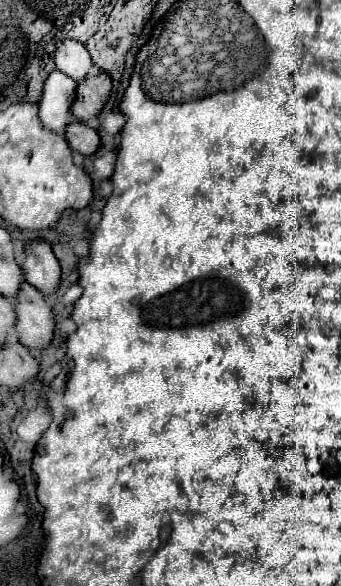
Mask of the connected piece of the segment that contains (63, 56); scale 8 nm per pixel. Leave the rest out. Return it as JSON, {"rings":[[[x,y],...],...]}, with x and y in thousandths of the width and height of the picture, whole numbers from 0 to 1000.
{"rings":[[[188,68],[158,92],[158,106],[170,119],[199,126],[223,140],[235,140],[235,133],[258,133],[264,116],[276,113],[252,78],[223,68]]]}

